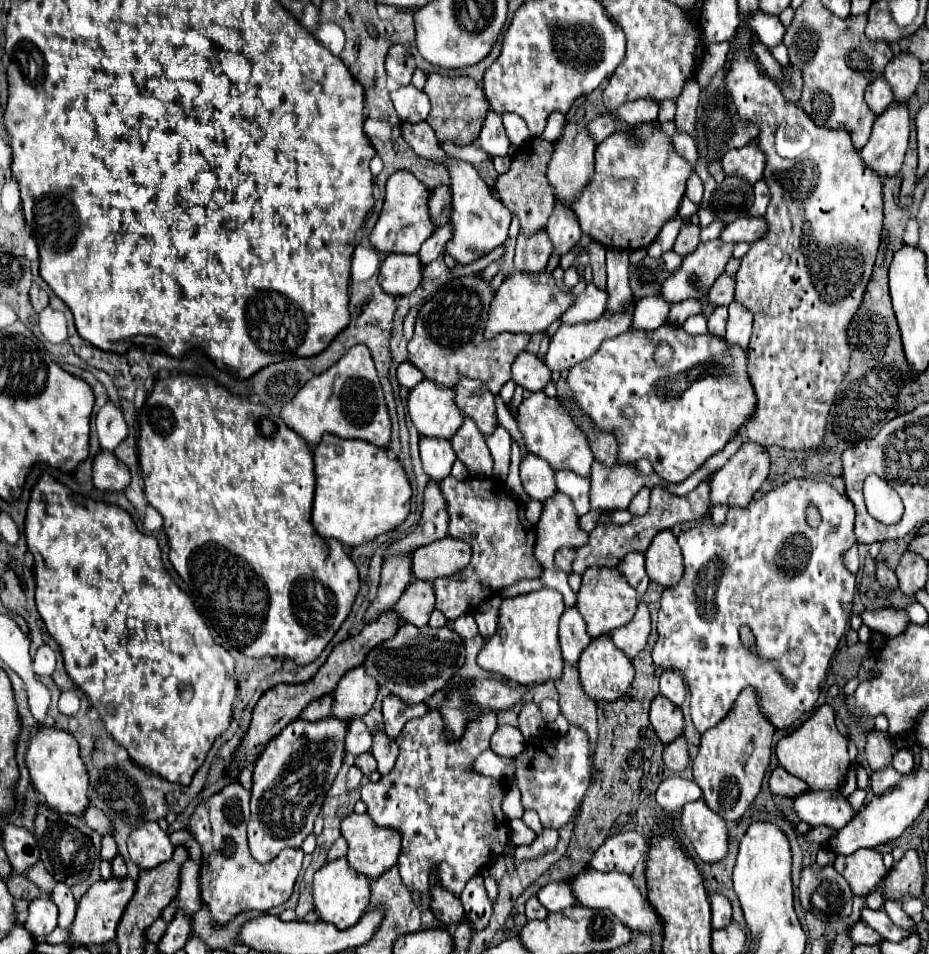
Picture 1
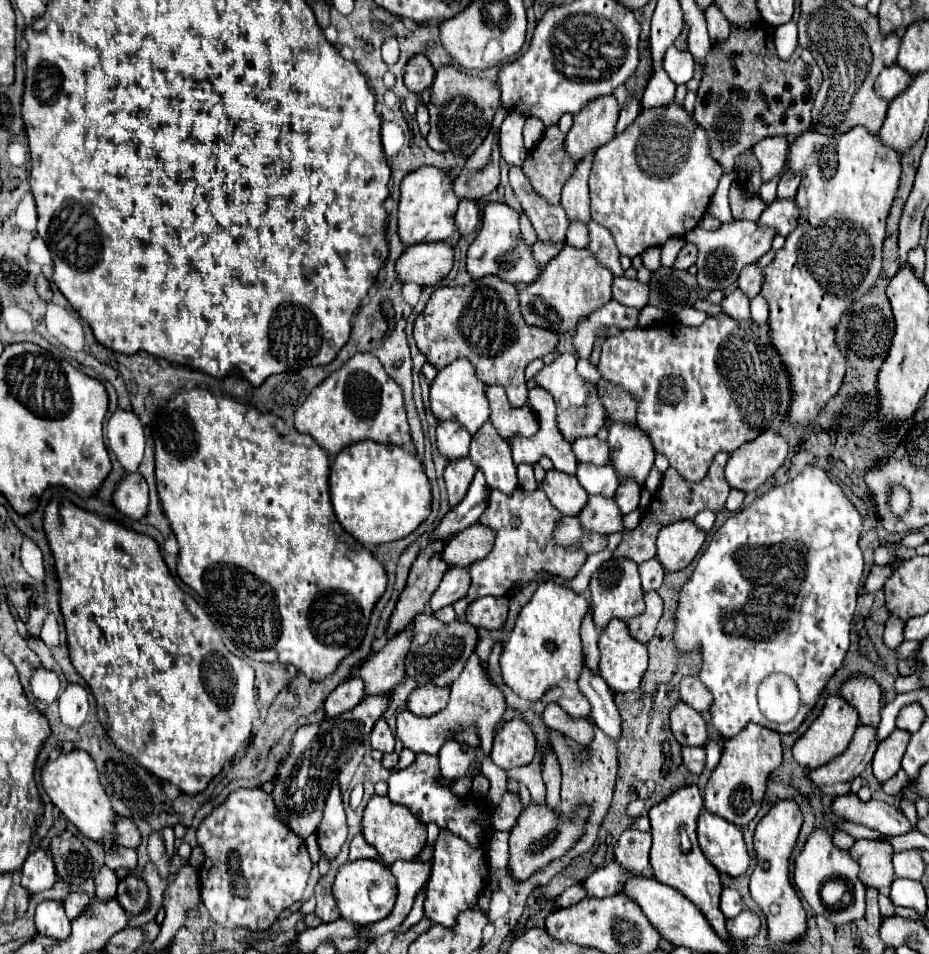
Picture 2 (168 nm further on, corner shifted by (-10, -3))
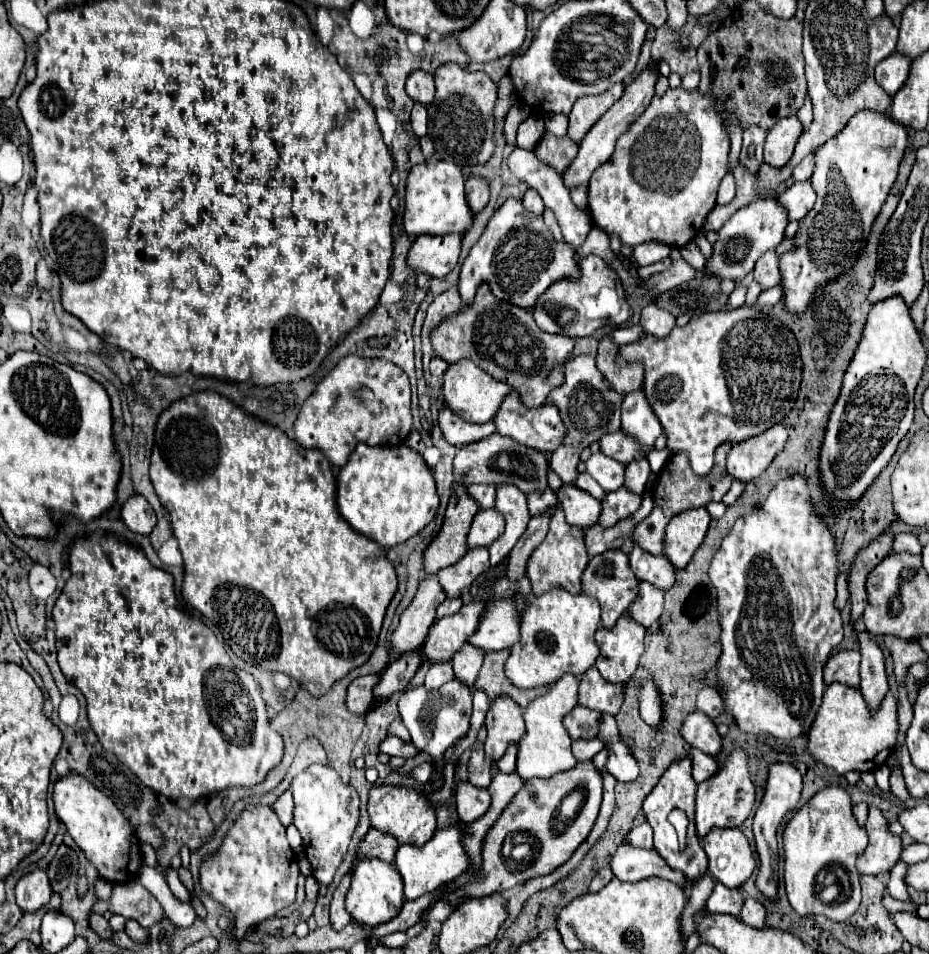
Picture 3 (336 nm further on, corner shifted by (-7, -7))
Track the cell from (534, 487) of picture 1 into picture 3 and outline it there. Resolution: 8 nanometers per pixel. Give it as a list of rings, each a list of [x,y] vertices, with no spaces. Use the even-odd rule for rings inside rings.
[[[562,485],[558,491],[558,503],[566,513],[566,521],[582,529],[596,525],[602,513],[602,503],[578,487]]]

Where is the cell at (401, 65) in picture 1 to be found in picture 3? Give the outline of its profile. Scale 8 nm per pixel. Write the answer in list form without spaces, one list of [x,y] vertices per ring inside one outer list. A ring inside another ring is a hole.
[[[414,71],[406,81],[406,93],[422,105],[430,105],[434,99],[434,77],[428,71]]]

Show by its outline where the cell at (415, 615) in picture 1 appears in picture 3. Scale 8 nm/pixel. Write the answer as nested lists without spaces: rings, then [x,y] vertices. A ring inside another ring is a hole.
[[[478,547],[478,549],[468,549],[462,559],[458,559],[454,565],[444,567],[438,571],[438,579],[442,587],[446,589],[448,597],[460,597],[462,589],[470,589],[472,581],[488,569],[488,549]]]

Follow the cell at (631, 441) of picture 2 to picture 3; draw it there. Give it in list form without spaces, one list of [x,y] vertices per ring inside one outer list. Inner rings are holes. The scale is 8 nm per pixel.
[[[642,387],[628,393],[622,403],[622,429],[632,433],[632,437],[640,439],[640,443],[646,447],[652,447],[656,437],[662,433],[662,425],[654,415]]]

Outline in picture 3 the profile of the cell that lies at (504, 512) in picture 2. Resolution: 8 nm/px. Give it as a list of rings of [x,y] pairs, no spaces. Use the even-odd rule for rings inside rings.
[[[560,507],[554,509],[552,521],[550,521],[550,531],[548,531],[546,539],[534,549],[534,553],[530,555],[528,565],[526,565],[526,573],[530,577],[534,595],[548,593],[550,589],[556,589],[556,587],[562,587],[574,595],[582,593],[580,575],[586,565],[588,565],[588,553],[586,553],[586,543],[584,543],[584,529],[568,525],[564,511]]]

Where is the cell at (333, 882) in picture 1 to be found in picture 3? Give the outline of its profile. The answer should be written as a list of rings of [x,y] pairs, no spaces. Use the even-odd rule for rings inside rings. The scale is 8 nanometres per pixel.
[[[370,857],[360,859],[354,869],[352,887],[346,895],[346,907],[352,915],[352,919],[362,925],[376,927],[376,925],[388,923],[392,917],[396,917],[396,913],[400,913],[402,905],[404,905],[404,883],[402,883],[398,869],[392,863],[386,863],[382,859],[370,859]]]

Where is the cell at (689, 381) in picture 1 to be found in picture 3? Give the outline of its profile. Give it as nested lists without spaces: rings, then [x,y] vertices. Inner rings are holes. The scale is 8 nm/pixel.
[[[746,307],[696,315],[686,327],[674,327],[662,341],[648,335],[638,343],[624,345],[620,347],[618,361],[644,363],[644,391],[668,433],[666,445],[672,453],[686,451],[690,455],[690,465],[698,475],[710,473],[718,445],[726,441],[744,441],[782,423],[794,407],[802,381],[802,359],[794,333],[778,317]]]

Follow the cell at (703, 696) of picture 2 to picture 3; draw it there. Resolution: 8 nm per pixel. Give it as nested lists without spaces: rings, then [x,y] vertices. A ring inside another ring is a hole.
[[[704,687],[700,691],[700,697],[696,701],[696,707],[698,707],[698,711],[706,713],[710,719],[716,719],[724,711],[724,701],[722,701],[722,697],[714,689]]]

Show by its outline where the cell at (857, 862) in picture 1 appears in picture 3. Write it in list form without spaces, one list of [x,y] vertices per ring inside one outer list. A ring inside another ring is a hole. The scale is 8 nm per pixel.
[[[870,807],[868,821],[868,847],[858,857],[858,873],[860,875],[880,875],[890,871],[902,853],[902,841],[888,829],[888,821],[878,807]]]

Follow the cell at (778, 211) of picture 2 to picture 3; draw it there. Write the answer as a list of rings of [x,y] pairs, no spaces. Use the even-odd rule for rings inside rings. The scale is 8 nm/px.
[[[810,179],[808,181],[798,181],[790,189],[786,189],[778,199],[788,209],[788,219],[790,221],[794,221],[794,219],[800,221],[814,207],[816,191],[812,189]]]

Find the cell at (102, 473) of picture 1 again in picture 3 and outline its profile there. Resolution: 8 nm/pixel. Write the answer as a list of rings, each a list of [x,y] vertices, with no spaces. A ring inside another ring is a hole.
[[[134,495],[122,507],[122,519],[126,527],[138,535],[148,537],[156,527],[156,513],[142,495]]]

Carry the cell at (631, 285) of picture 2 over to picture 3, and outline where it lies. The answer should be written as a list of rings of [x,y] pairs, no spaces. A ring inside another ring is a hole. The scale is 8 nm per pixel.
[[[676,247],[670,251],[670,257],[672,257],[672,265],[670,265],[664,273],[660,273],[660,275],[656,275],[656,277],[650,277],[648,281],[642,281],[646,287],[664,293],[664,291],[668,291],[668,289],[672,289],[672,287],[676,287],[676,285],[680,285],[680,283],[692,281],[692,279],[696,279],[696,277],[706,277],[706,275],[710,275],[710,271],[708,271],[706,267],[702,267],[700,271],[696,271],[692,265],[688,265],[688,263],[682,259],[680,249],[676,249]]]

